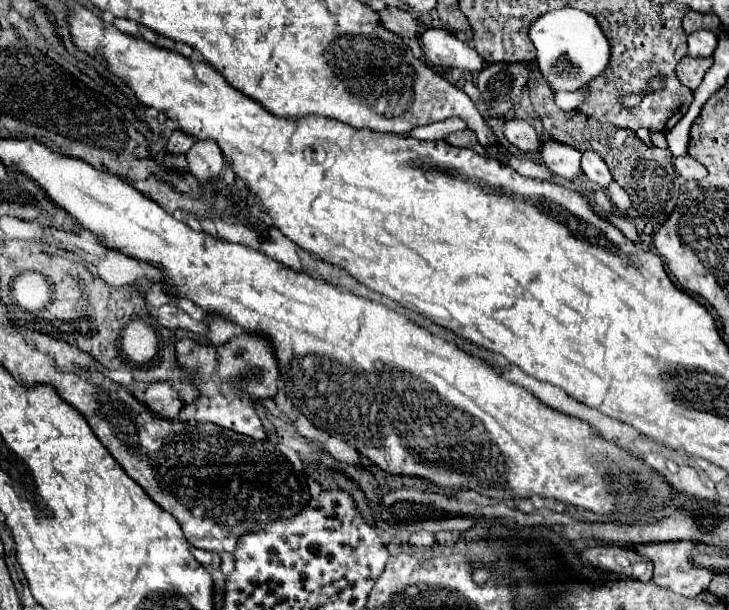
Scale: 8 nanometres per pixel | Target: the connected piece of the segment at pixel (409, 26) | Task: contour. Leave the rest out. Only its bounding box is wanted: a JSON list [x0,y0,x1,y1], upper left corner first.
[379,7,417,39]

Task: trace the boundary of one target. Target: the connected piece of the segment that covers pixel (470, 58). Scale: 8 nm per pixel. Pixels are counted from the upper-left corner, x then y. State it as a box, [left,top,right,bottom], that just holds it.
[419,27,485,71]

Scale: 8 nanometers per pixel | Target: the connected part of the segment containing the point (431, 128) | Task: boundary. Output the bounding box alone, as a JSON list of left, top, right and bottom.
[411,117,467,141]

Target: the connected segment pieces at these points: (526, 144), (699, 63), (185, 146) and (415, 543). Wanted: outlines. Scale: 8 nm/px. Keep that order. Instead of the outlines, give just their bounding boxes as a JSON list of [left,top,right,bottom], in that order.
[[503,119,539,153],[677,57,713,89],[167,129,195,153],[409,531,433,547]]

